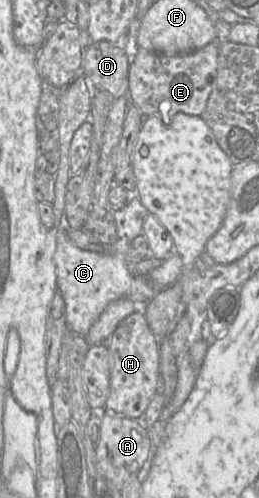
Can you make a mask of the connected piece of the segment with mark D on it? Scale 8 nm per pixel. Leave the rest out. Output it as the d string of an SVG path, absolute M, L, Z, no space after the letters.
M96 42L84 48L81 74L115 98L128 96L130 62L124 48Z

